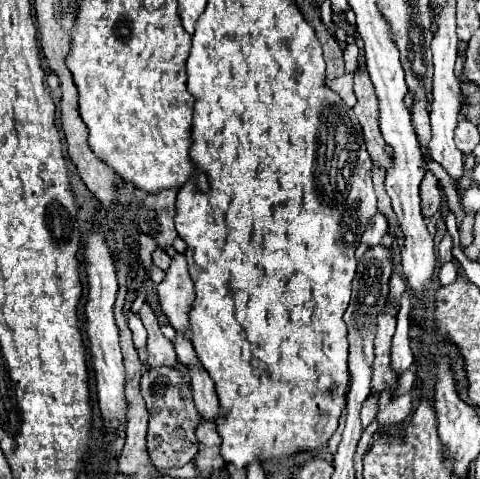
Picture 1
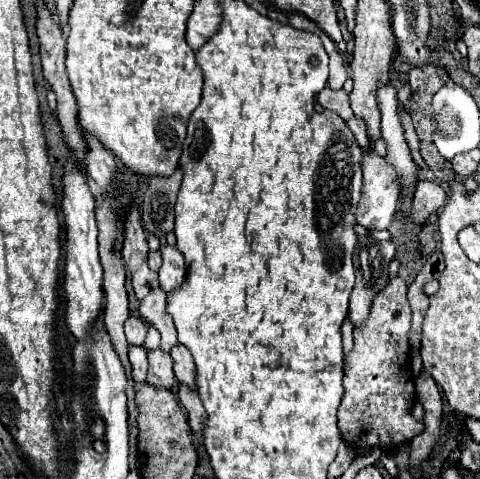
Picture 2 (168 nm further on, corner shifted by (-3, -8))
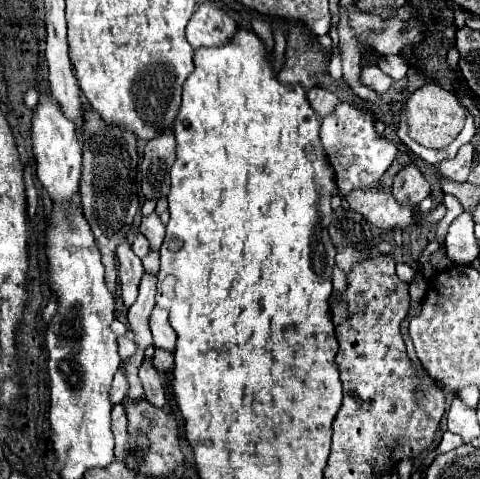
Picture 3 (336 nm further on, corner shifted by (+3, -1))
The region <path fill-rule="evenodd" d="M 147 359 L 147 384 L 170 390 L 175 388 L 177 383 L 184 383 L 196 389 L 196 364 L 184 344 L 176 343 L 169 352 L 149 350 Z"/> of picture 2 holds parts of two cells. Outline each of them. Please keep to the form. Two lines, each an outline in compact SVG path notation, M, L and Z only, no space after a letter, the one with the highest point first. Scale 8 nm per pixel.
M176 343L169 351L173 362L173 372L177 383L191 385L196 389L195 369L193 356L184 344Z
M159 349L147 351L147 377L145 382L152 387L163 387L168 390L177 385L173 372L173 362L169 352Z

